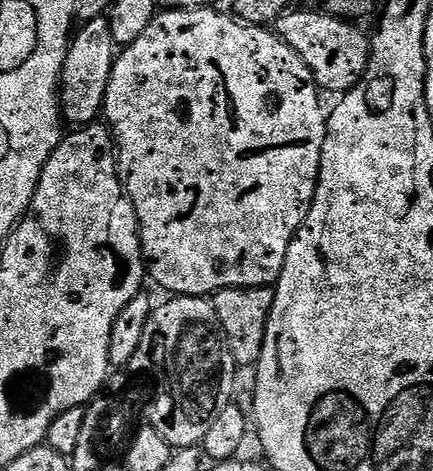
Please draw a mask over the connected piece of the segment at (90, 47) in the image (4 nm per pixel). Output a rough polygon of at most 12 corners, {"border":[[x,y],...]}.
{"border":[[107,16],[78,25],[59,75],[66,123],[100,119],[117,45]]}

